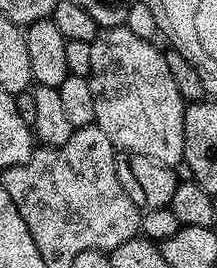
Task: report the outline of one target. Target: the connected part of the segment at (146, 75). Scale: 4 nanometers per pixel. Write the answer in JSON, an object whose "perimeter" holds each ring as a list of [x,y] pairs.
{"perimeter":[[[105,27],[97,30],[90,49],[90,73],[86,76],[90,89],[94,93],[95,126],[110,137],[112,146],[122,151],[146,153],[154,161],[173,165],[184,158],[184,138],[182,121],[186,100],[178,93],[174,77],[170,77],[170,68],[164,60],[164,51],[156,48],[155,42],[134,37],[128,27]]]}

